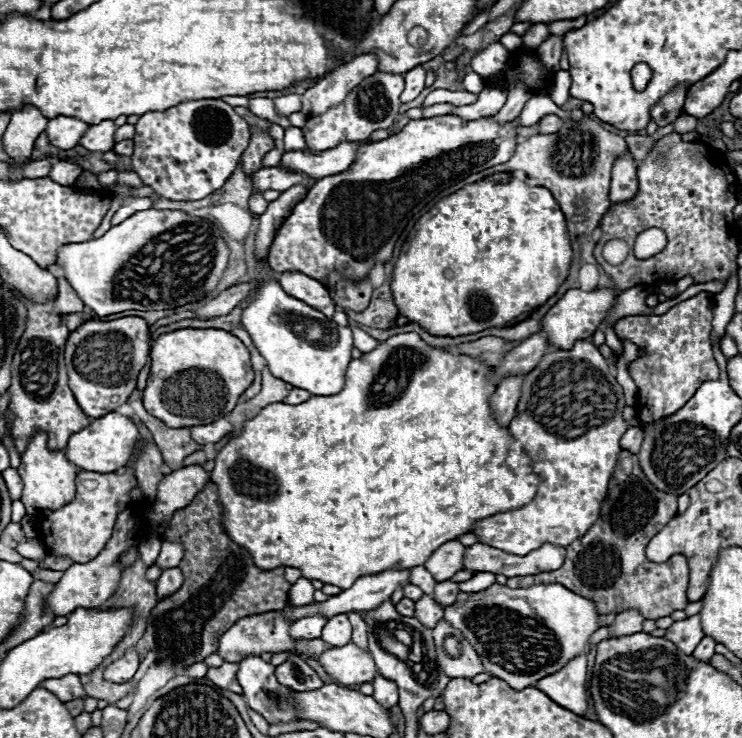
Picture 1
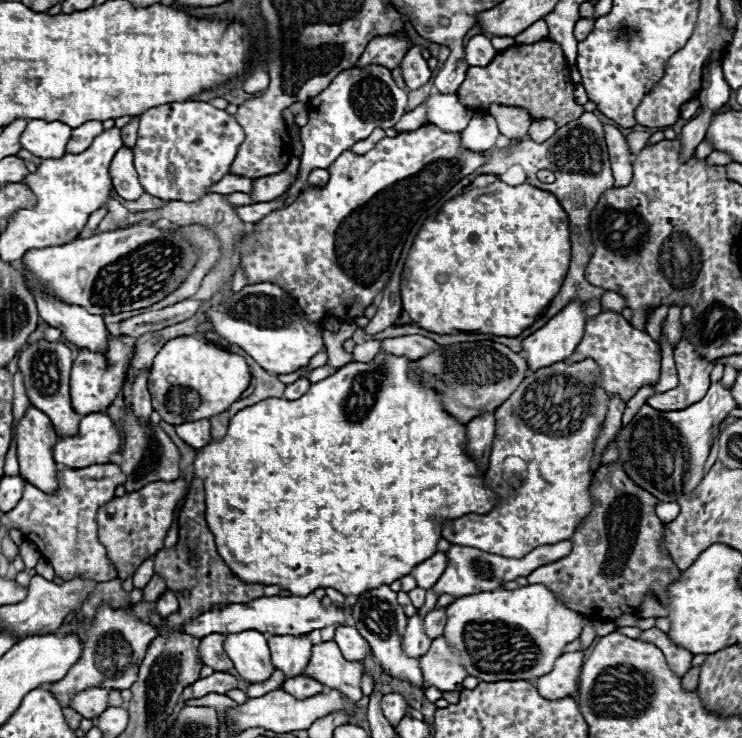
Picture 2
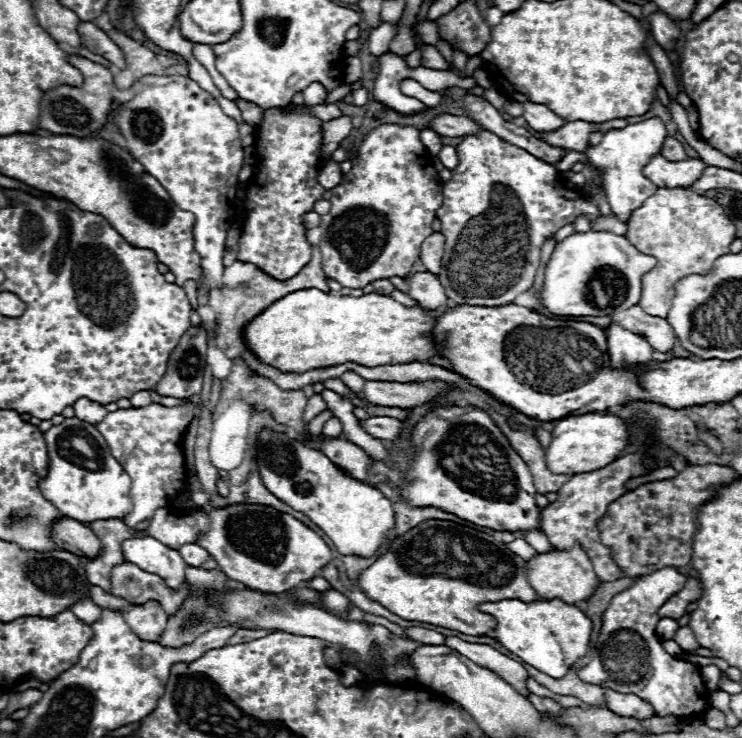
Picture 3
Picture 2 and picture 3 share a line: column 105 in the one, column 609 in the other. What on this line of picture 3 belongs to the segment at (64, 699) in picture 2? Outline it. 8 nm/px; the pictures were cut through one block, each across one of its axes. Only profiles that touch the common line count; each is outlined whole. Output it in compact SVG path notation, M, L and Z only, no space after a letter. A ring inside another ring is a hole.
M662 568L652 574L636 580L628 590L616 594L604 612L602 630L598 642L592 650L592 660L578 674L584 682L600 684L616 692L632 692L642 700L652 704L656 716L676 716L676 718L694 718L708 710L710 694L702 680L700 668L670 656L656 634L656 622L660 620L658 608L676 594L686 582L676 568ZM626 634L634 636L634 642L626 642ZM644 640L644 642L642 642Z

